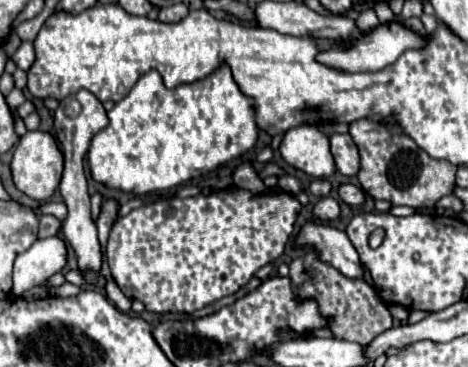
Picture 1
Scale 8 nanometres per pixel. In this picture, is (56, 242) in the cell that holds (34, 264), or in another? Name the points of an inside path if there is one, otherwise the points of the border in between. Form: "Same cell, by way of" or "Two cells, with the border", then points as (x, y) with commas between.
Same cell, by way of (44, 254)

